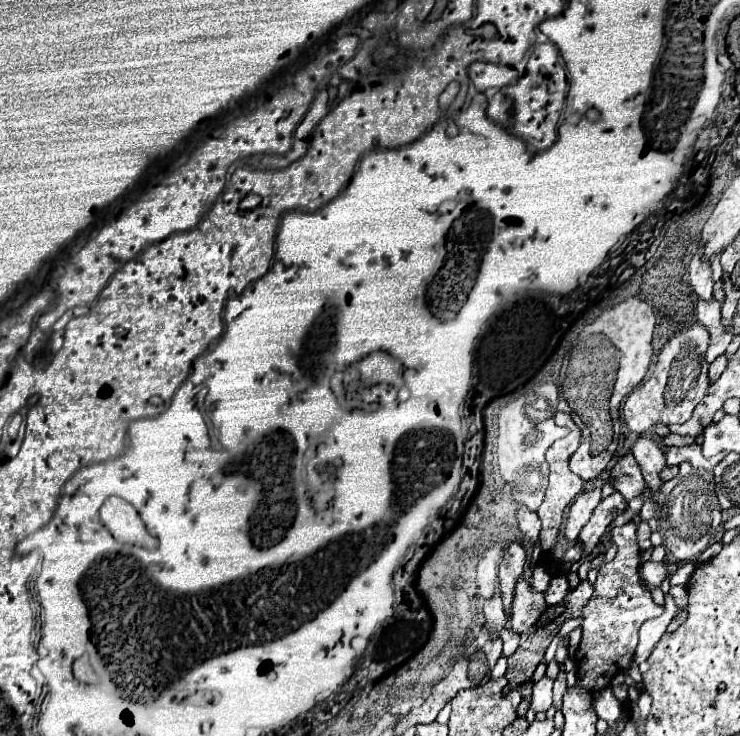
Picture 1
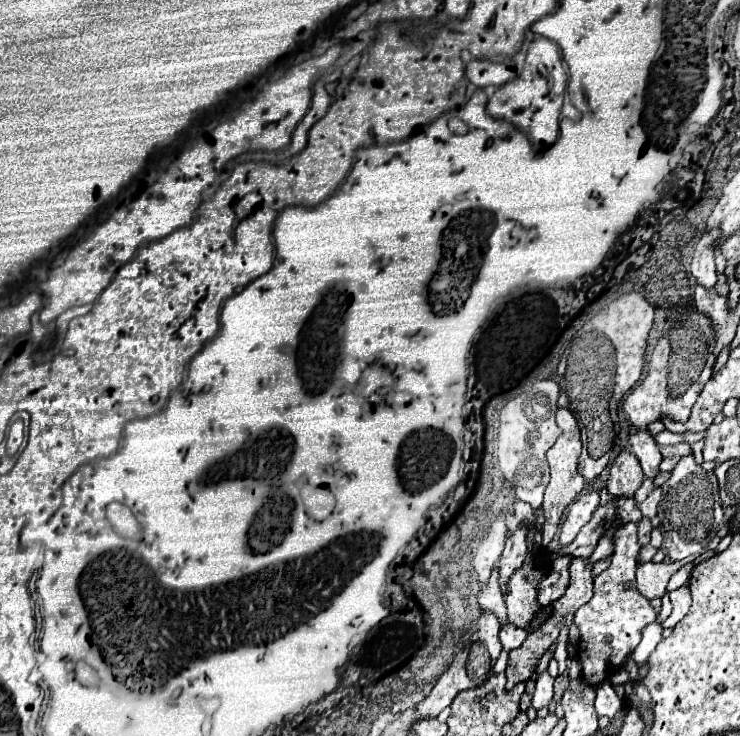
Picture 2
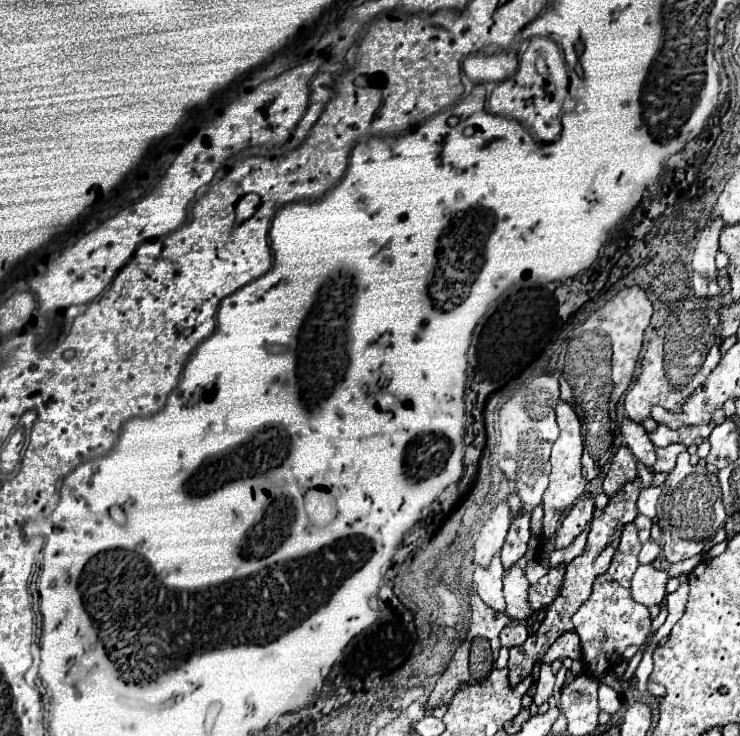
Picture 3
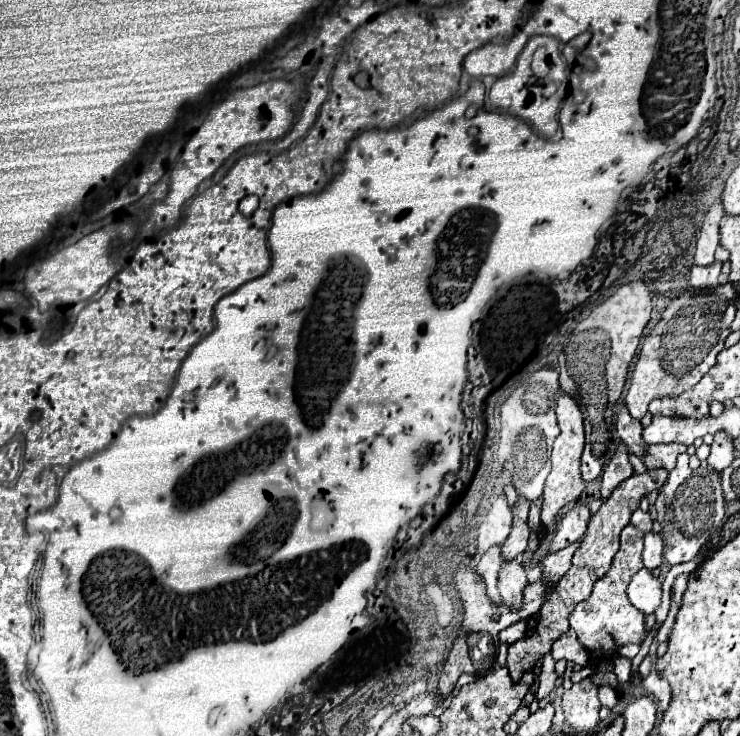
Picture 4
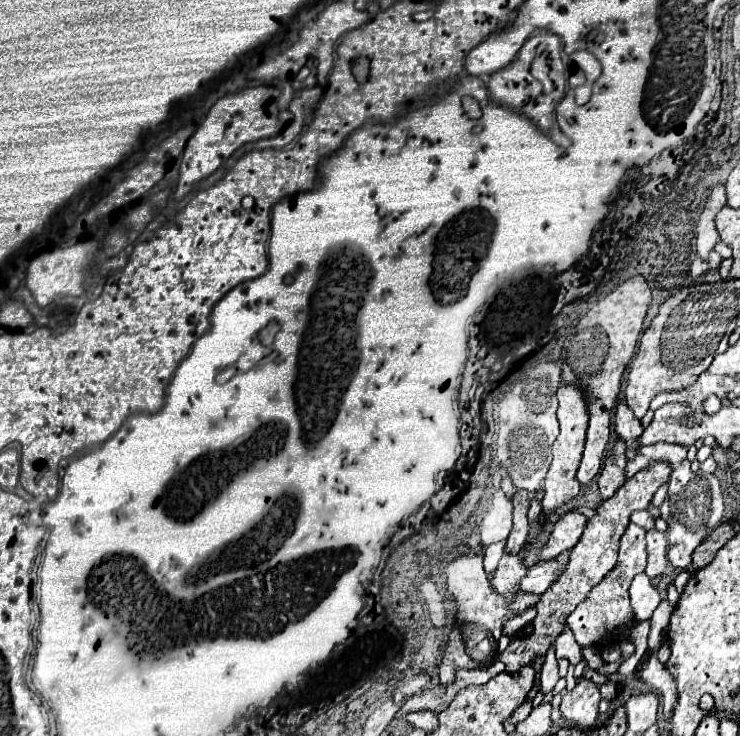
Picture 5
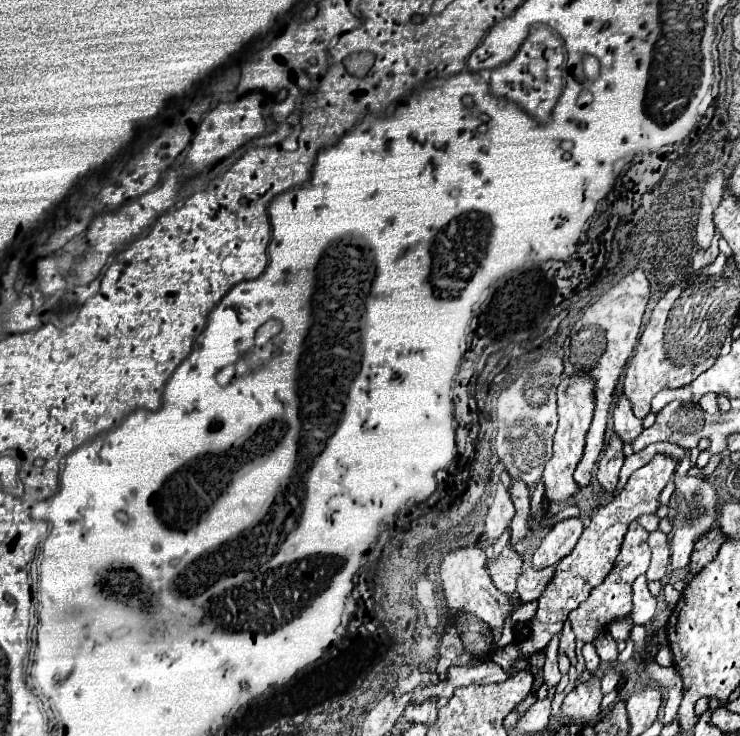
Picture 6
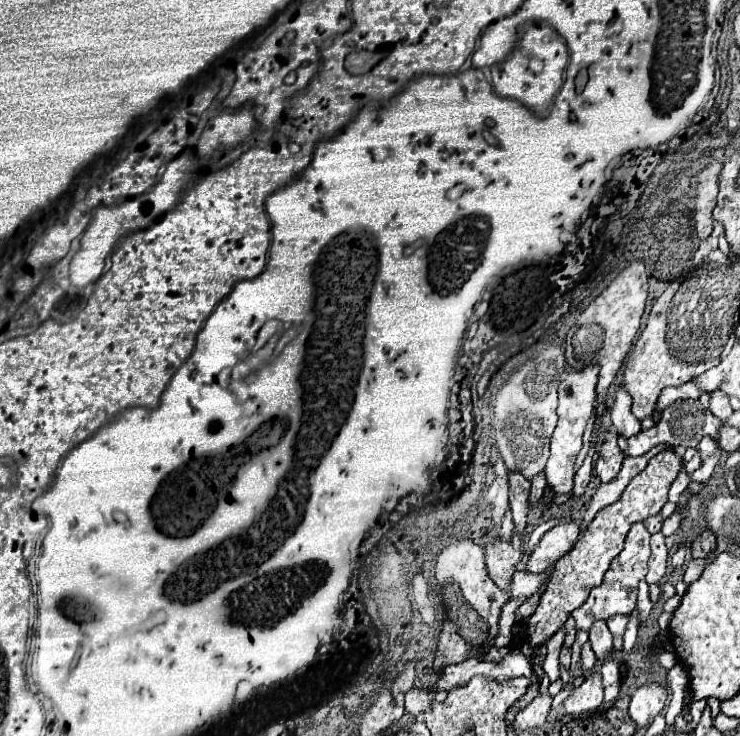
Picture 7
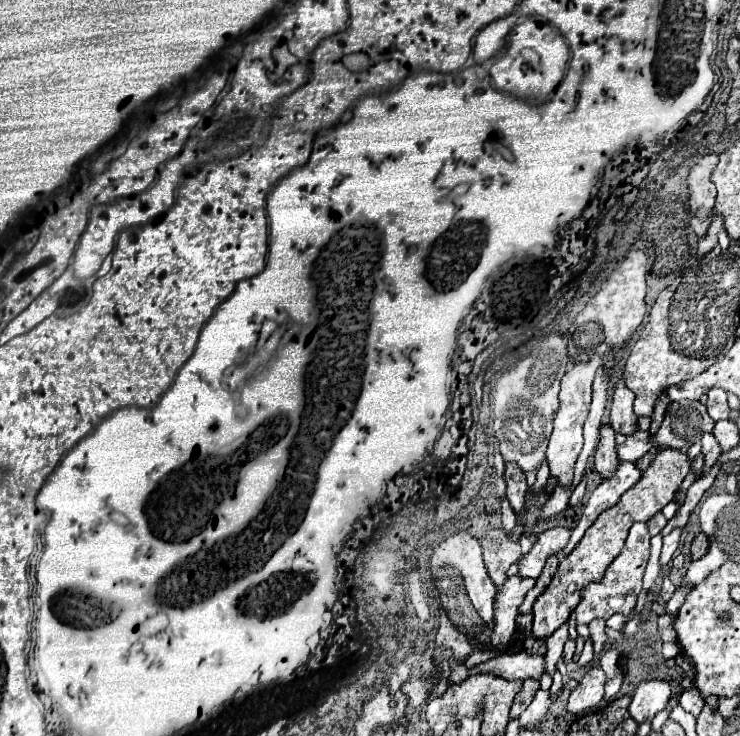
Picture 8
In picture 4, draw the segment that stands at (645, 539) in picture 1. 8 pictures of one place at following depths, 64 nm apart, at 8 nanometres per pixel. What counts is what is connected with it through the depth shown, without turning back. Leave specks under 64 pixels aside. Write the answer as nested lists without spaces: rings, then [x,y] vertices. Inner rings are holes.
[[[640,508],[632,512],[632,520],[630,520],[630,522],[632,522],[638,530],[642,530],[644,534],[652,530],[652,518],[650,518],[650,514],[644,512],[644,510],[640,510]]]

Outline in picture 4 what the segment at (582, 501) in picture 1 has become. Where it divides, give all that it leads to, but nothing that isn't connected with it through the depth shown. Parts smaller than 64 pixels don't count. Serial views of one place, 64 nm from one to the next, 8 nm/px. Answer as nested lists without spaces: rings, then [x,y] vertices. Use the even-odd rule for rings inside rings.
[[[576,504],[572,510],[568,510],[556,526],[556,534],[554,534],[554,540],[552,540],[548,552],[558,552],[558,550],[578,542],[588,528],[588,520],[590,520],[588,506]]]

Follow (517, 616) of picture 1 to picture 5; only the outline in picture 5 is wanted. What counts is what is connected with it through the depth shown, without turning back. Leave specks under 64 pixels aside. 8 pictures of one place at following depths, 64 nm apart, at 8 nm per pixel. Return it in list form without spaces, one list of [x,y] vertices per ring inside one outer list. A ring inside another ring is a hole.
[[[504,552],[504,556],[500,558],[494,574],[492,574],[492,586],[504,596],[504,598],[516,598],[518,594],[518,584],[520,578],[524,578],[526,568],[520,560],[520,556],[512,556],[508,552]]]

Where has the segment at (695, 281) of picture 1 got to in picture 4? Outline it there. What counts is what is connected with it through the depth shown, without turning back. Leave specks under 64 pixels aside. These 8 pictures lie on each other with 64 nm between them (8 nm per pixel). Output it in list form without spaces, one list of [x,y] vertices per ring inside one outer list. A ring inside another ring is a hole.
[[[720,196],[710,204],[704,222],[700,226],[698,242],[696,242],[696,264],[710,266],[714,262],[714,252],[718,246],[718,222],[724,216],[724,208],[720,204]]]

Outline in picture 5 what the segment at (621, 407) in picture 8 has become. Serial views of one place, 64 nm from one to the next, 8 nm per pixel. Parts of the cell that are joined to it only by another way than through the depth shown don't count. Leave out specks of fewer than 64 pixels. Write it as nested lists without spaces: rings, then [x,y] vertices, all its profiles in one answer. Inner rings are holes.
[[[620,402],[614,414],[614,426],[616,426],[616,434],[626,442],[628,448],[638,450],[638,438],[642,434],[642,424],[640,420],[632,414],[632,410],[626,406],[626,402]]]

